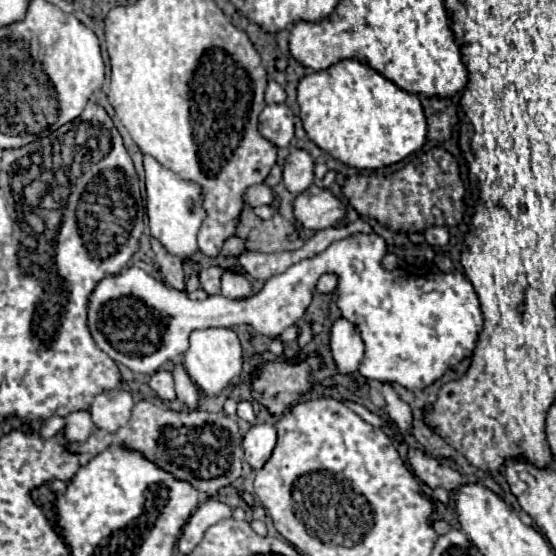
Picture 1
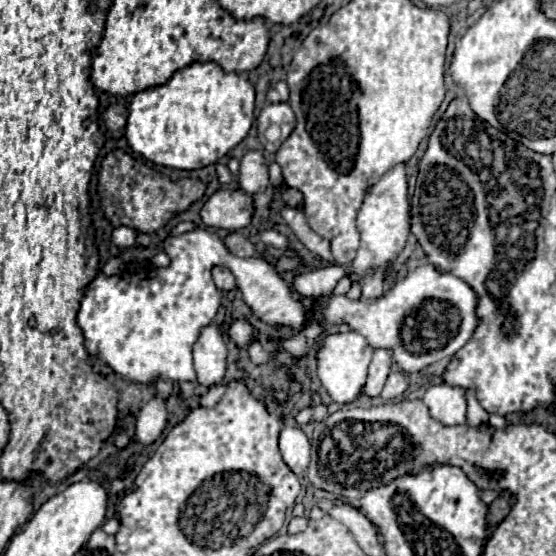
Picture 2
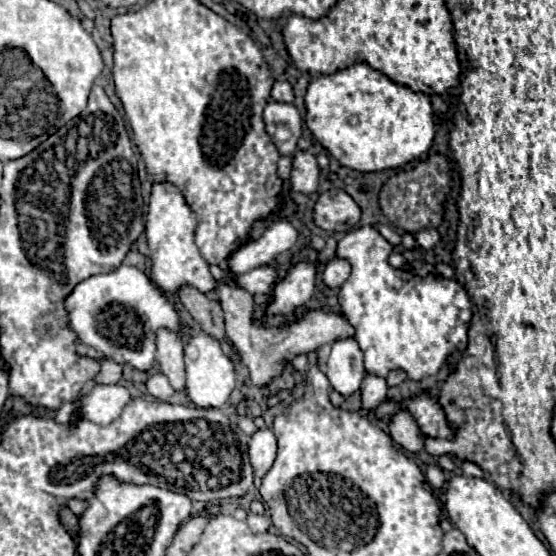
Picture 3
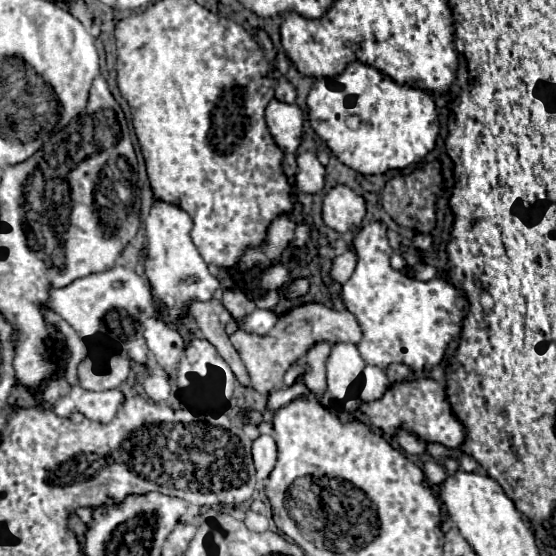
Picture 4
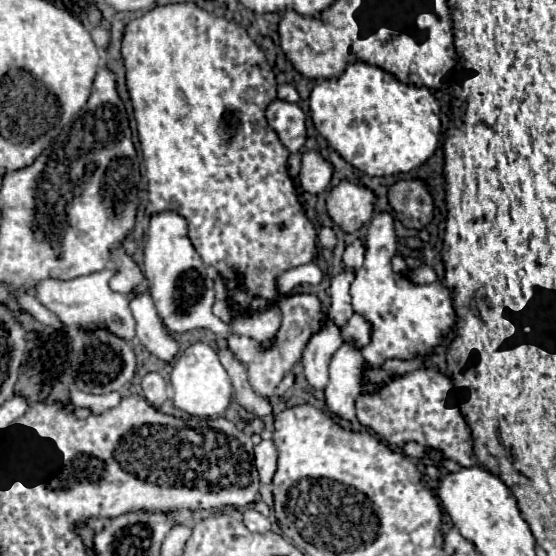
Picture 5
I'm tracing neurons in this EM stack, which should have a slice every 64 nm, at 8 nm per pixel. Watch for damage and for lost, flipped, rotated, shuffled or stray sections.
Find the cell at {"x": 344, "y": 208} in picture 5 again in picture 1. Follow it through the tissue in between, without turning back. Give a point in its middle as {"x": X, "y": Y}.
{"x": 316, "y": 209}

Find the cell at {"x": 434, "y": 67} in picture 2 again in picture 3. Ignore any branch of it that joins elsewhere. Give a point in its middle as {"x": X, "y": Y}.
{"x": 195, "y": 88}

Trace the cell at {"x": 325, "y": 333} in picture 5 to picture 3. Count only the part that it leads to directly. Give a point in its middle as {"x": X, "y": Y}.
{"x": 331, "y": 464}

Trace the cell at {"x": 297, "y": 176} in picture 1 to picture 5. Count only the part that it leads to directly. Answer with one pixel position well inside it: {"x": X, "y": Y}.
{"x": 316, "y": 173}

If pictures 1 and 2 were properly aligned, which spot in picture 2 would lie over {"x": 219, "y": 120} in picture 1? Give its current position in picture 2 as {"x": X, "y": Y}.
{"x": 336, "y": 120}

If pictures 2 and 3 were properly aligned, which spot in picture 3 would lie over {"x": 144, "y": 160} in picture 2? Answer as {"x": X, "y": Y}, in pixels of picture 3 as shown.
{"x": 411, "y": 160}

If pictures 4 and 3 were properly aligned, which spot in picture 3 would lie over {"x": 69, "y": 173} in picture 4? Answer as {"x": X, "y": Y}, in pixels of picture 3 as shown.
{"x": 69, "y": 173}

